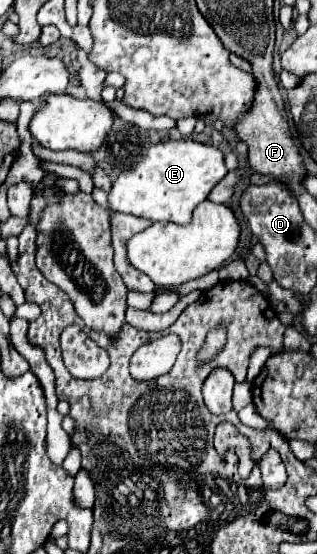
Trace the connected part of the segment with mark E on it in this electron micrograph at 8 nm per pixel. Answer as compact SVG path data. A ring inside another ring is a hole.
M193 139L155 143L149 147L149 153L141 163L119 175L109 193L109 203L117 213L131 213L151 221L189 225L193 209L207 199L211 189L225 175L225 157L215 145L199 143Z

